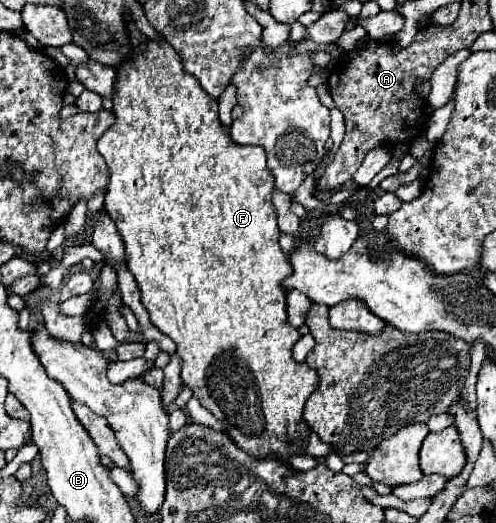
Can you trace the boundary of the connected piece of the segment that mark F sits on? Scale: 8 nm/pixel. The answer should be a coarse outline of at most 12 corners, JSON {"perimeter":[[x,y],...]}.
{"perimeter":[[137,33],[105,211],[181,379],[289,465],[275,191],[169,43]]}

